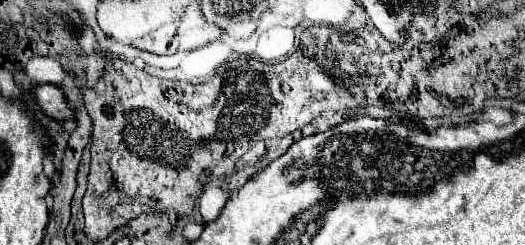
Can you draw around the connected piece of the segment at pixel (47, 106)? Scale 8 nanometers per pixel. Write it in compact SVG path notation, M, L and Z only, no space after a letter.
M43 84L35 92L37 104L43 108L45 114L57 120L75 120L75 110L67 102L65 90L59 84Z

